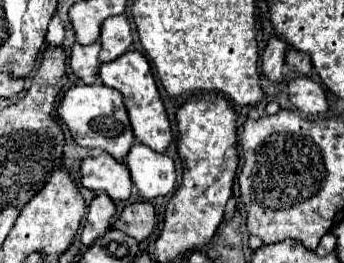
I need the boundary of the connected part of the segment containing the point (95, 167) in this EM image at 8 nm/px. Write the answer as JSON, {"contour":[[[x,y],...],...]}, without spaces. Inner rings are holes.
{"contour":[[[102,153],[98,157],[86,157],[80,163],[80,183],[82,187],[92,191],[106,191],[112,201],[126,201],[132,195],[132,179],[128,177],[128,167],[124,163],[118,163],[108,153]]]}

